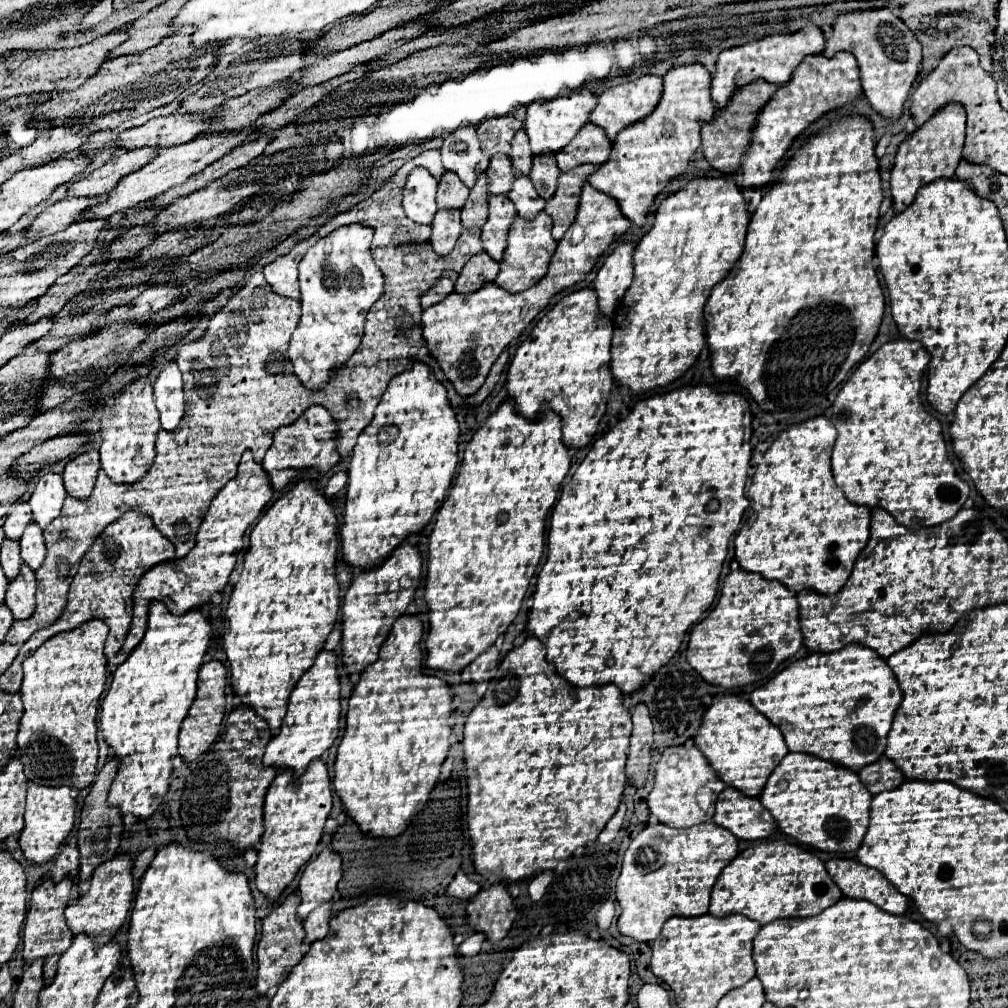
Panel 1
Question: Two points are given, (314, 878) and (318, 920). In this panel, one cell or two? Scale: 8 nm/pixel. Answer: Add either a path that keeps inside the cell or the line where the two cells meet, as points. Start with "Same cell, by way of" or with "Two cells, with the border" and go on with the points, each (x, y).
Two cells, with the border (303, 921), (306, 920), (306, 918), (316, 908), (318, 908), (318, 906), (333, 901)

